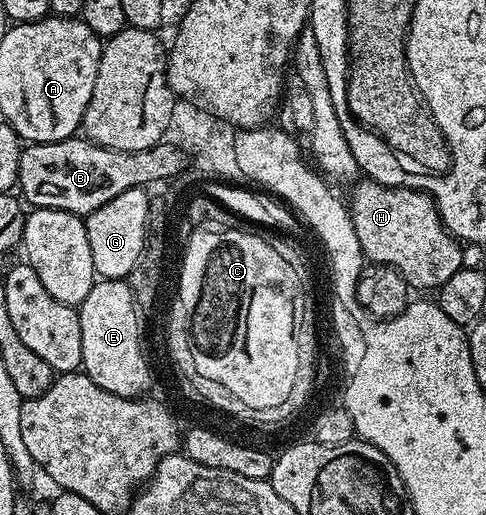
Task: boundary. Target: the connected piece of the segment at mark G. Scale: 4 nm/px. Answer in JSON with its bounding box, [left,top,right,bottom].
[86,188,149,279]

